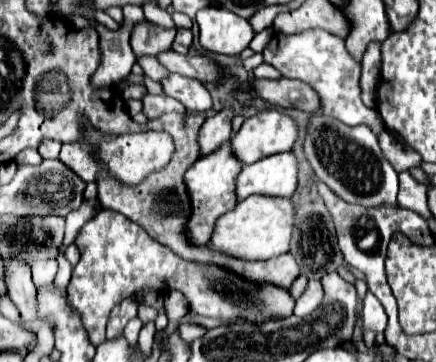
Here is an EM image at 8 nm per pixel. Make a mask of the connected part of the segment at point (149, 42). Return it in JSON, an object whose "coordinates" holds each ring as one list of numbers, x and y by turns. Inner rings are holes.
{"coordinates":[[142,22,142,24,138,24,134,28,130,44,132,44,132,50,134,50,134,54,138,58,158,56,160,52,164,52,164,50,168,50,172,46,174,34,176,34,176,30,164,30,164,28,156,26,156,24]]}

